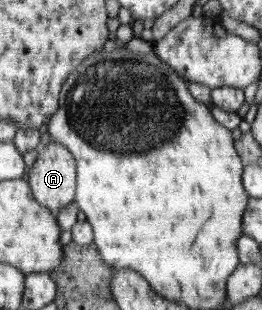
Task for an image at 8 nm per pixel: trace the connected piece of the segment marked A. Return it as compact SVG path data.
M51 140L25 178L36 200L54 215L76 200L77 163L72 151Z

